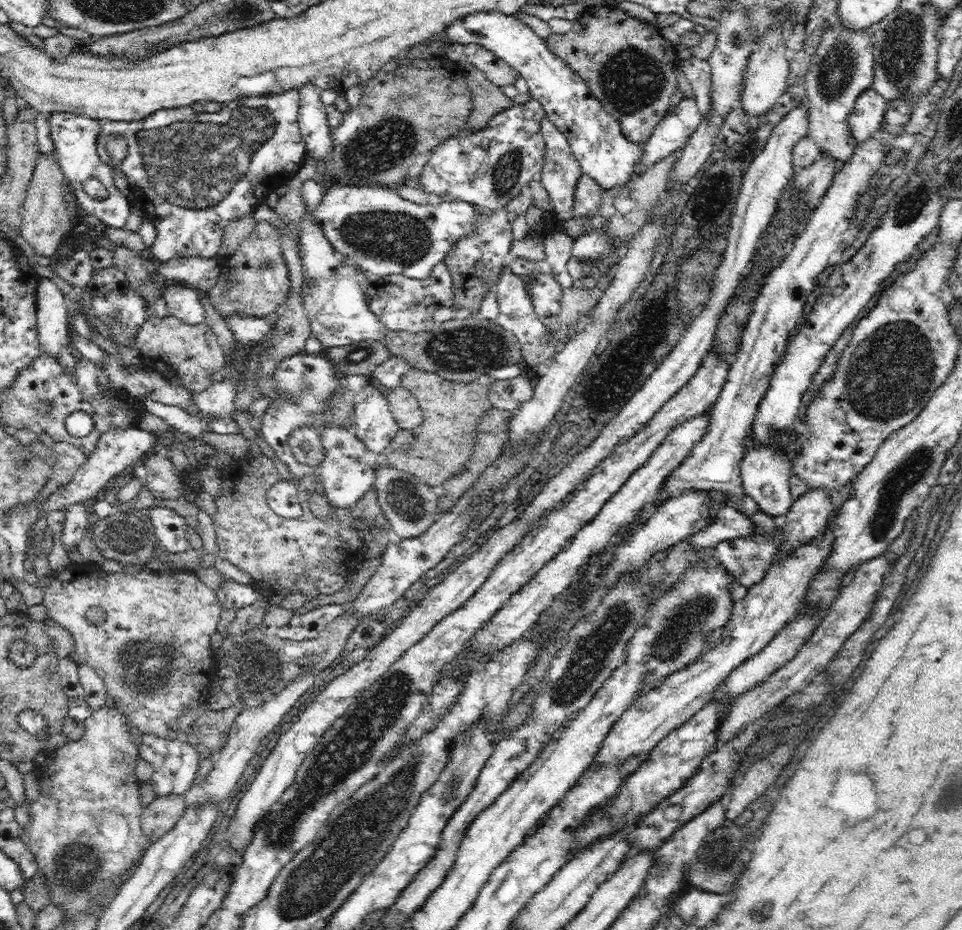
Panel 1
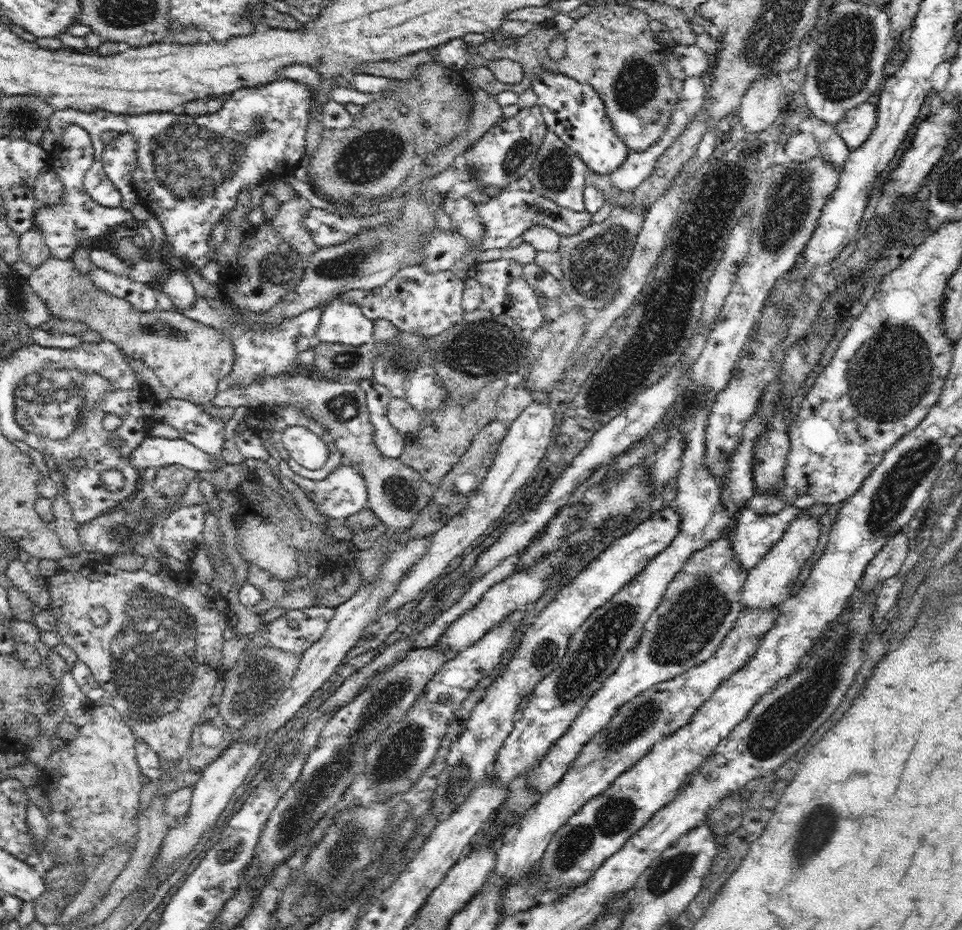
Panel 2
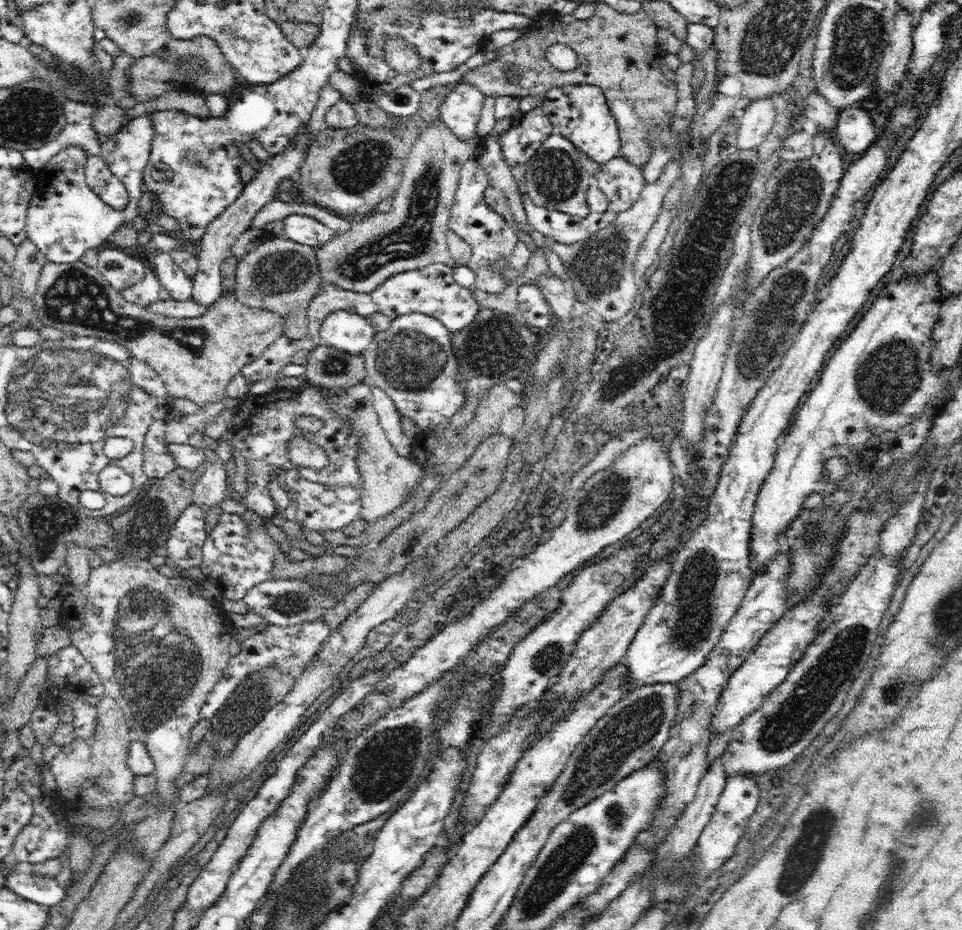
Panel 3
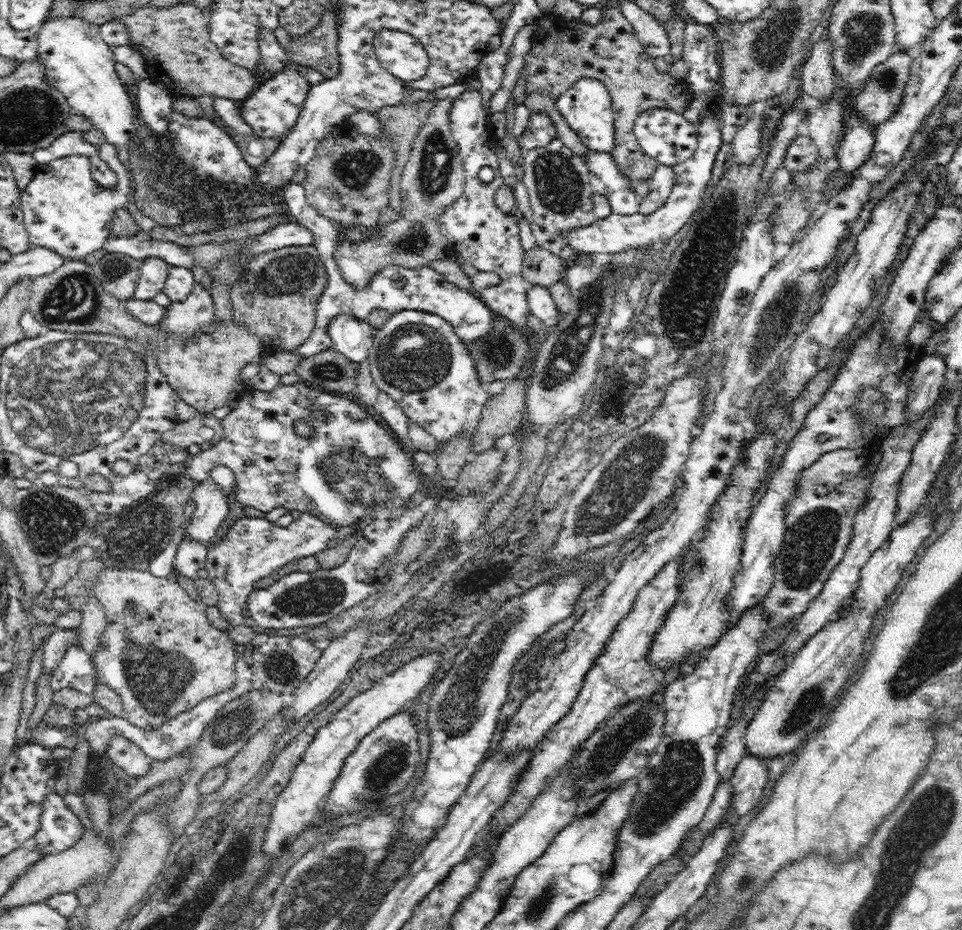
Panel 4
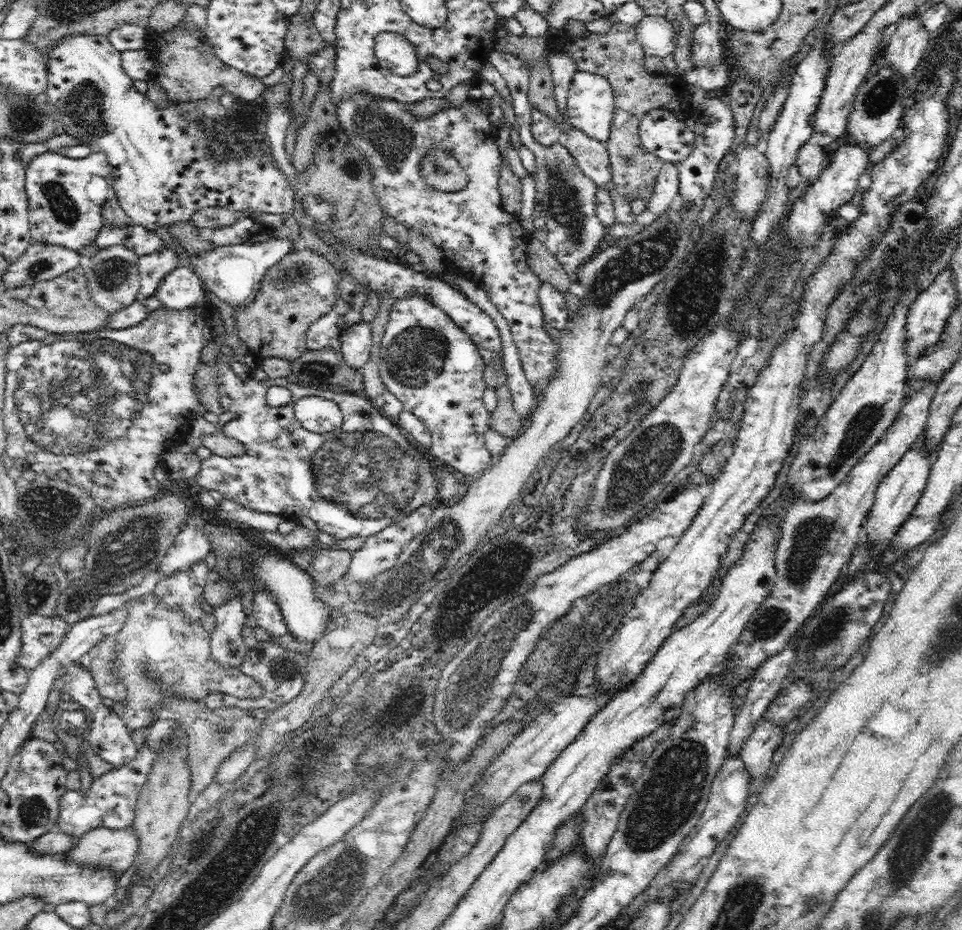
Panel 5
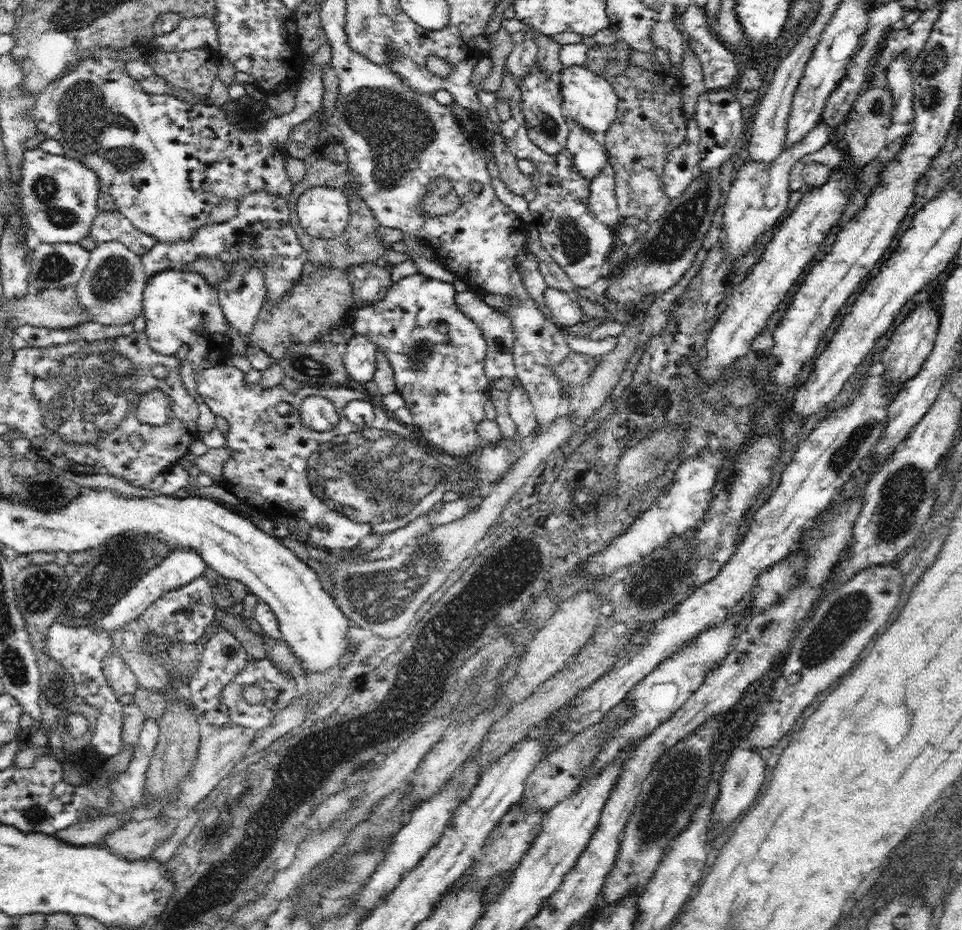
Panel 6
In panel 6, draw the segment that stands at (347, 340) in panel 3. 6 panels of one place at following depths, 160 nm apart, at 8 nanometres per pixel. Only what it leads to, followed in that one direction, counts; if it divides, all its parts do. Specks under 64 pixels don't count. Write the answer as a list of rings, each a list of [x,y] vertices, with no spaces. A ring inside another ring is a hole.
[[[354,334],[343,350],[348,374],[359,384],[374,381],[377,346],[365,334]]]

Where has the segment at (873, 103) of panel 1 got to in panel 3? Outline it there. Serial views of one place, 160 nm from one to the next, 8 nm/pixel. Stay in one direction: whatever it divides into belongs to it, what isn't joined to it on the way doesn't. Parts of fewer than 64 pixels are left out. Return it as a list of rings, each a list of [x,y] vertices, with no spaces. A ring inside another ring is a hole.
[[[850,106],[839,111],[836,143],[846,152],[863,154],[876,142],[874,122],[869,112],[860,106]]]

